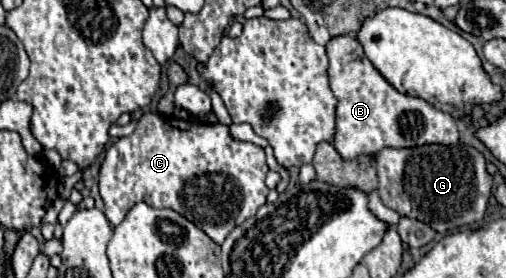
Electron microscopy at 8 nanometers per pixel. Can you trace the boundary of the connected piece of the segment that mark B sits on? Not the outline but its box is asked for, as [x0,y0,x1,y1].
[326,36,456,160]

